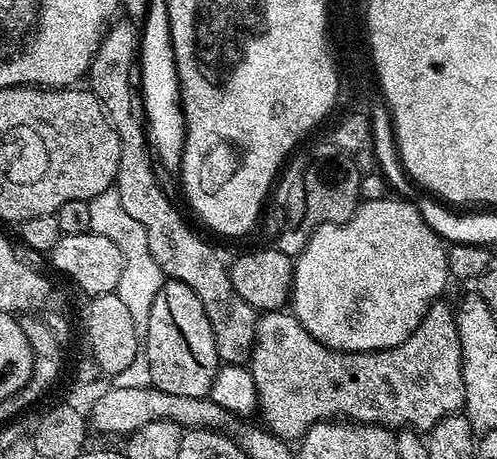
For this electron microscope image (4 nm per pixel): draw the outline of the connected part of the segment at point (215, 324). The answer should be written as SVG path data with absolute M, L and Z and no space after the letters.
M114 19L108 25L87 73L88 87L99 98L115 134L119 134L119 170L115 181L117 193L127 214L131 214L131 218L135 218L135 222L147 230L151 258L159 262L161 271L168 279L189 286L203 304L214 332L215 350L220 363L244 365L253 351L258 309L239 298L239 290L235 290L231 282L226 261L221 261L220 254L189 229L188 222L177 213L176 206L169 201L168 194L157 181L157 172L153 169L155 156L151 151L139 83L138 52L141 37L136 23L133 25L131 21L121 19Z

